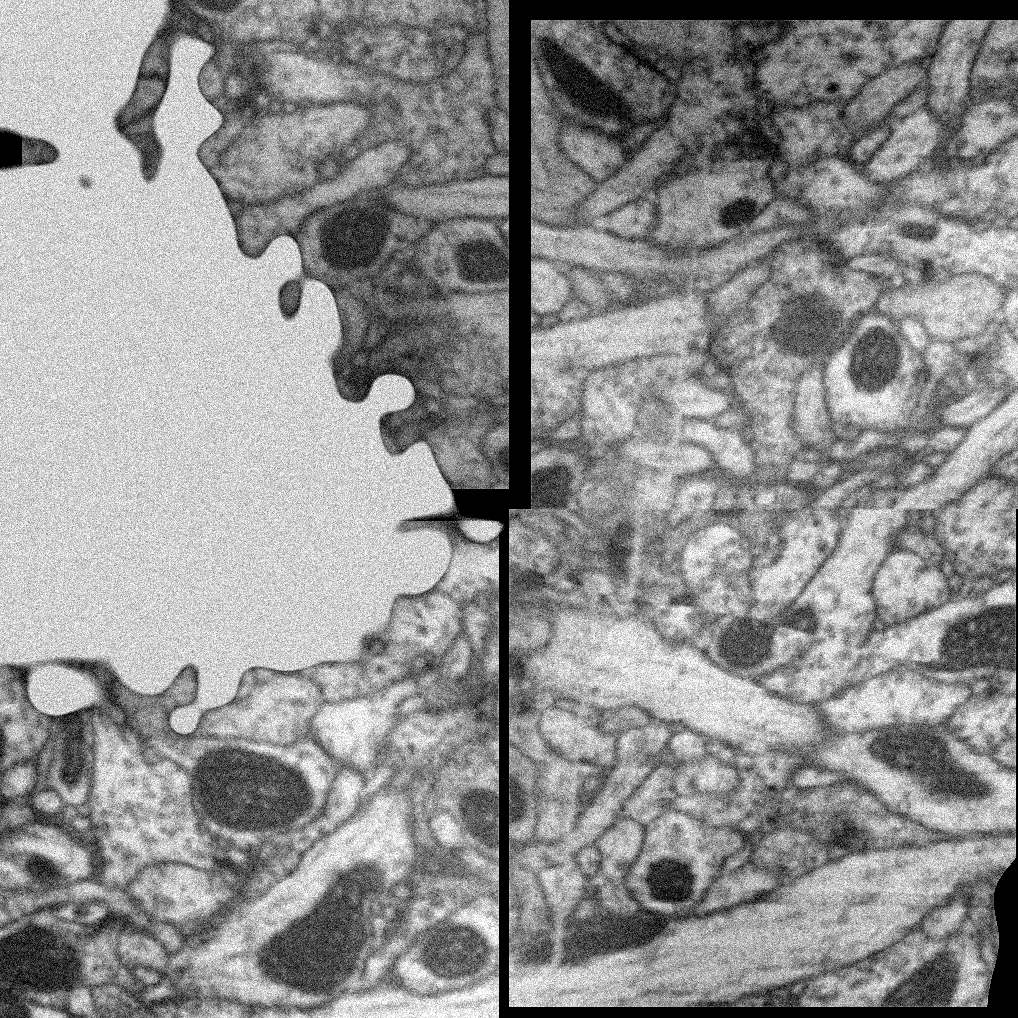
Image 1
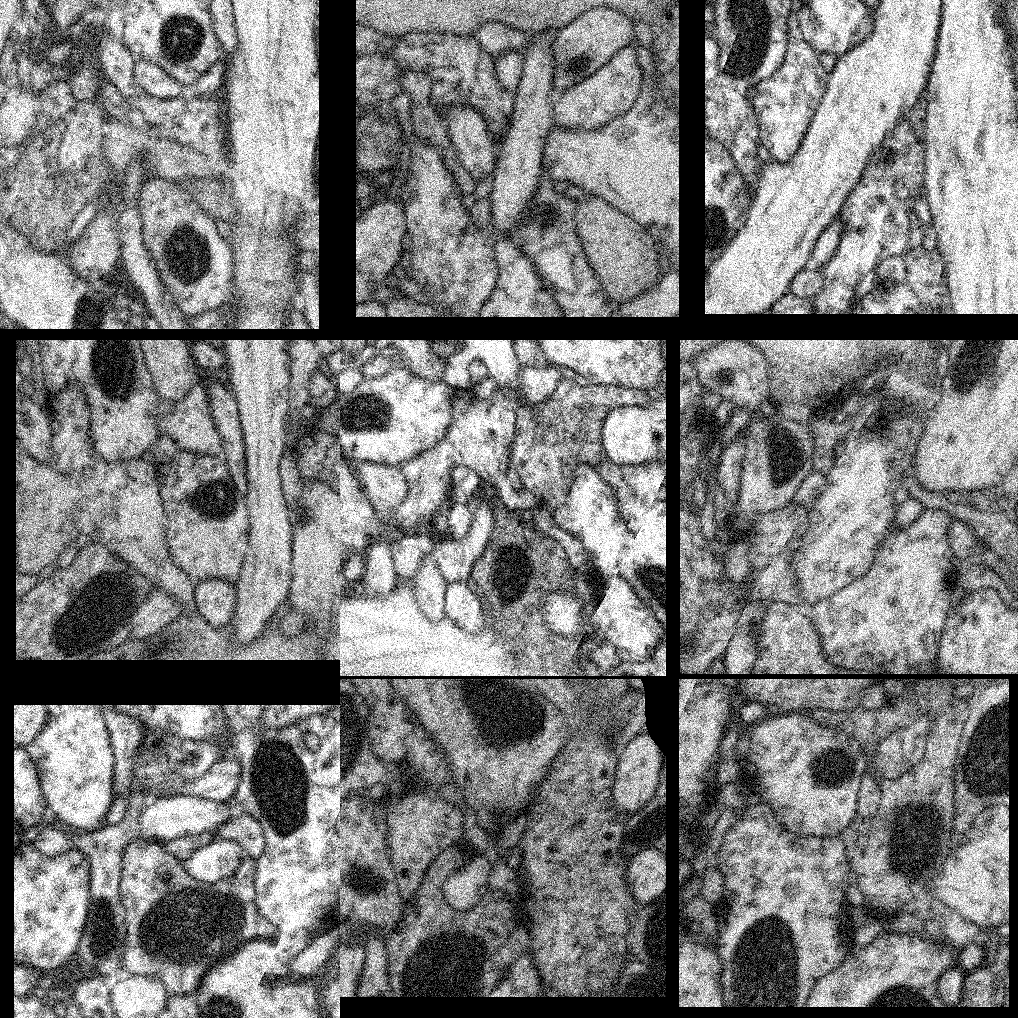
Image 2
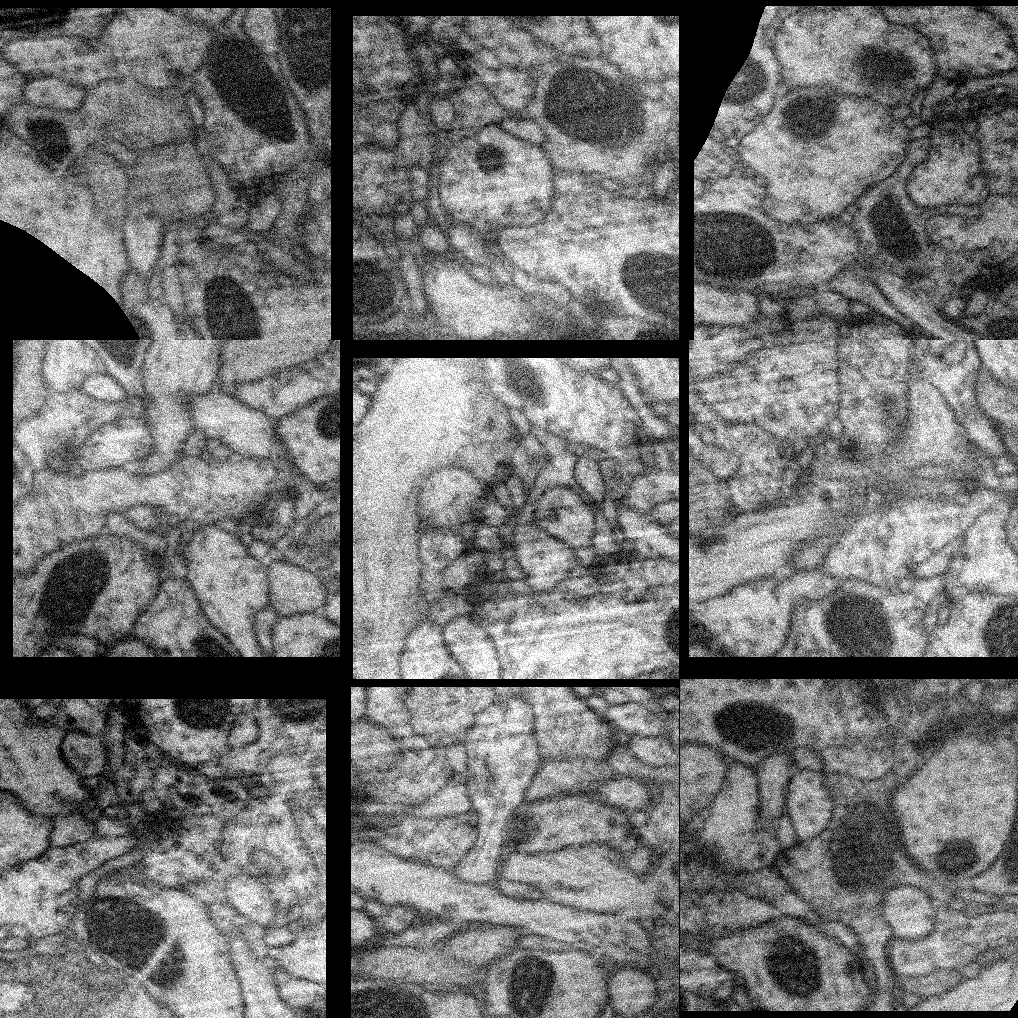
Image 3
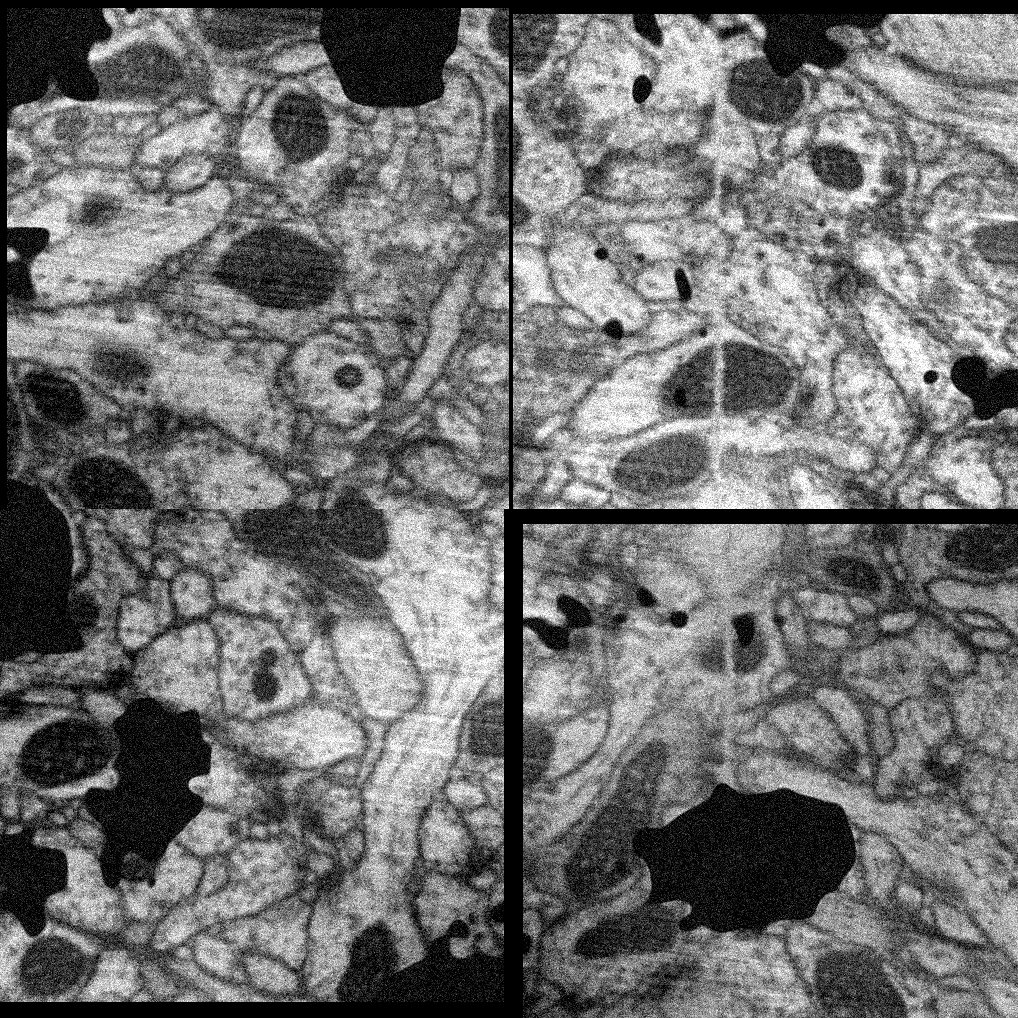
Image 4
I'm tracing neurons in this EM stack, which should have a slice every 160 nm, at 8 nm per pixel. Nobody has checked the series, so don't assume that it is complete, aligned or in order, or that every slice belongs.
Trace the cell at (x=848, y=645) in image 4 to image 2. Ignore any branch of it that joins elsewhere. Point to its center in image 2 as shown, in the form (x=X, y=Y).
(x=430, y=588)

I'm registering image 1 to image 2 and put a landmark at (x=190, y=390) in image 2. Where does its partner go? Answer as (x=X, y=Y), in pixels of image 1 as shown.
(x=840, y=146)

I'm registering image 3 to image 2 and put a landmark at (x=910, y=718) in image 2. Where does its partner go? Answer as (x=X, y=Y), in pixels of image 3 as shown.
(x=473, y=72)

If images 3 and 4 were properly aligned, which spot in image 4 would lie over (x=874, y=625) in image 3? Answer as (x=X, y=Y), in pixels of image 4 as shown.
(x=411, y=203)

